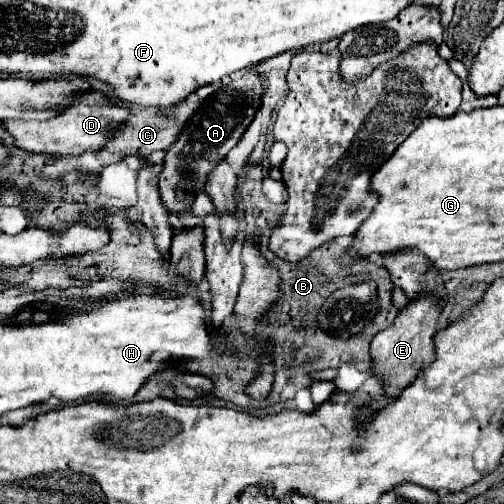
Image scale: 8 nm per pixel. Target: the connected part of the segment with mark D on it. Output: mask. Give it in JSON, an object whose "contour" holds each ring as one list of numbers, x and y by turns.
{"contour":[[89,92,75,98,75,102,65,112,61,112,51,120,45,122,7,120,5,126,15,138,15,144,29,152,61,154,61,156,81,156,83,152,99,152,105,148,107,140,113,138,113,134,125,126,125,118,129,118,129,110,111,102,93,104,93,100,99,100,97,92]]}

